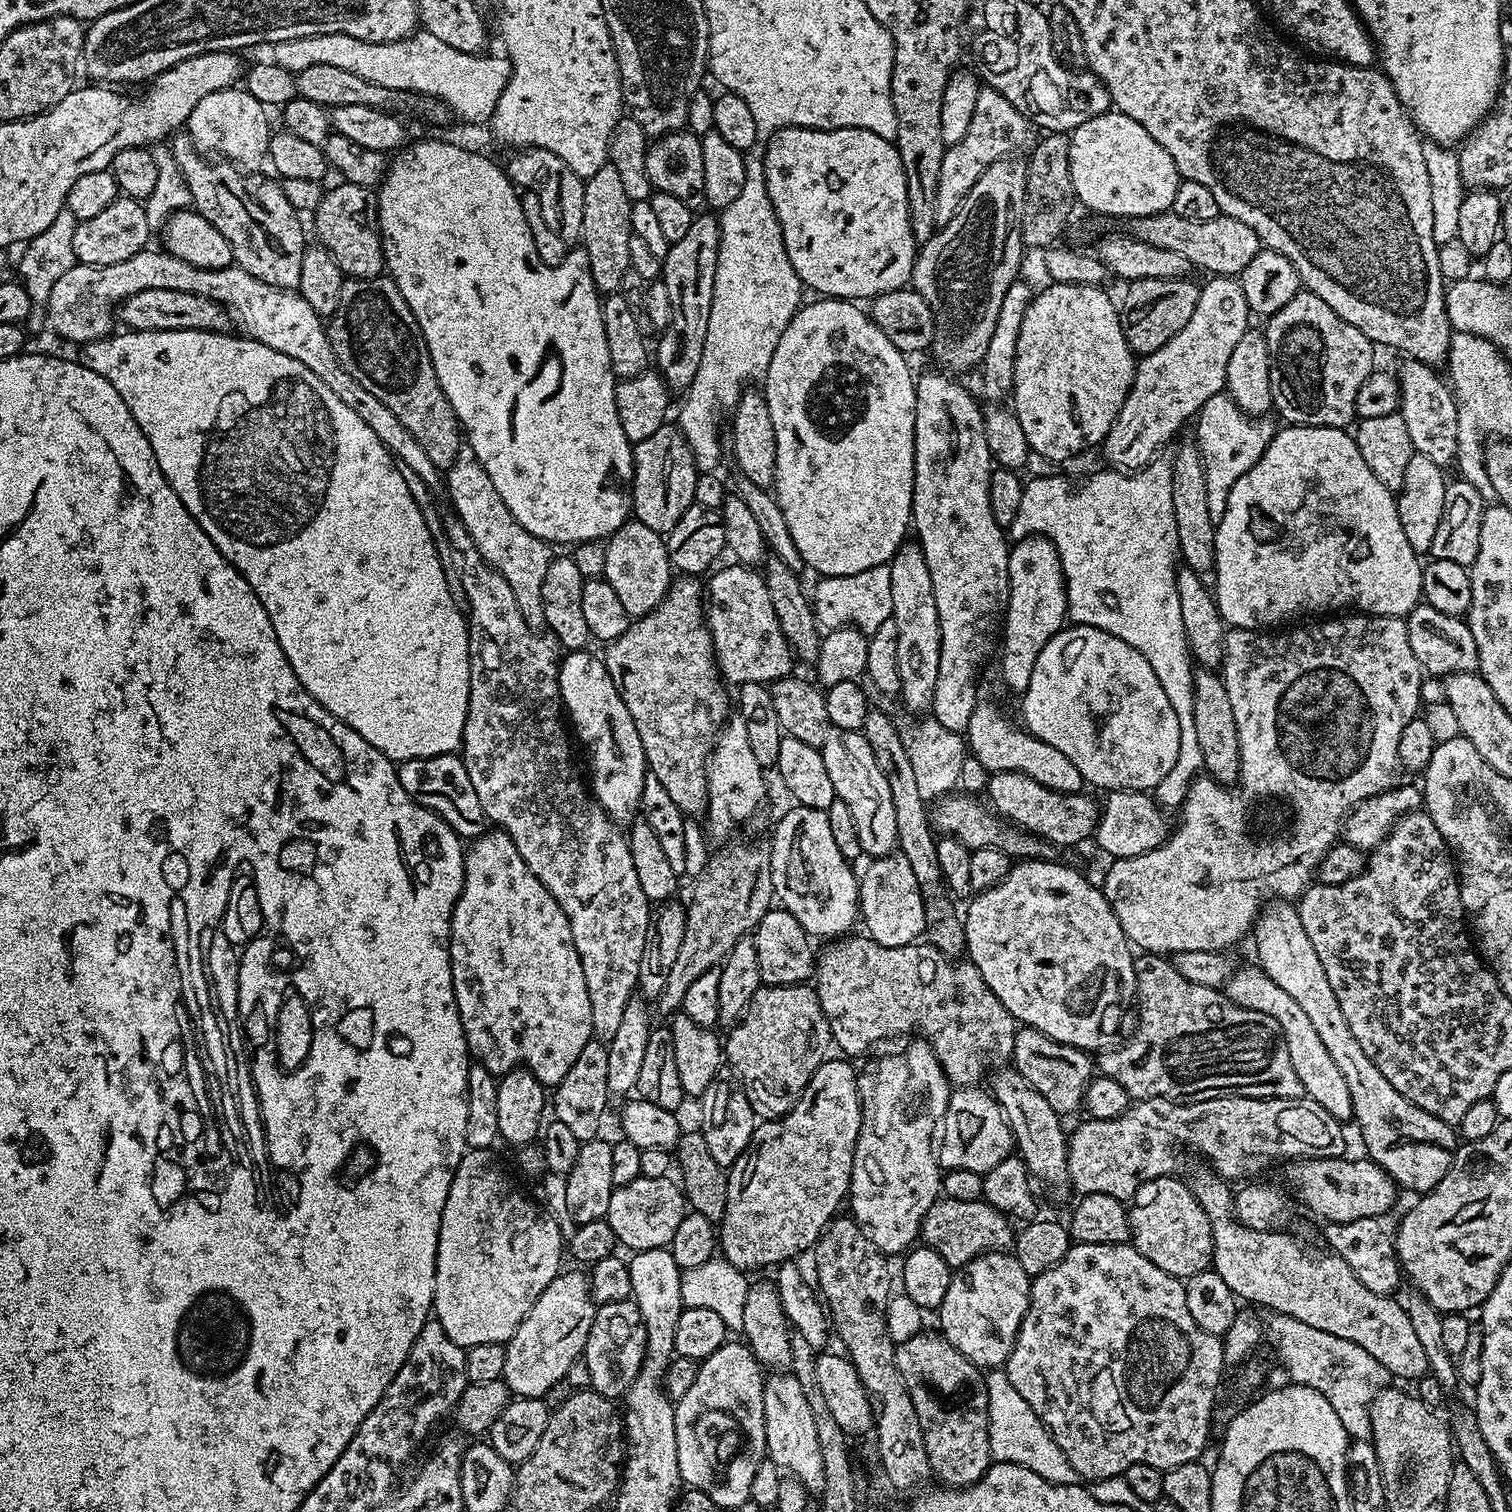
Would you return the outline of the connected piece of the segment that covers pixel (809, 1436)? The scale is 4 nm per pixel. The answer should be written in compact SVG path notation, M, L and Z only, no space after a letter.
M776 1370L764 1381L764 1417L766 1418L766 1456L787 1475L797 1476L808 1487L809 1493L824 1490L822 1453L818 1446L814 1413L806 1402L798 1378L788 1370Z

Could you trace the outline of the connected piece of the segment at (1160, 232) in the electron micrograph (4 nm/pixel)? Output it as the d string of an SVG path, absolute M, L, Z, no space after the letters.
M1169 210L1153 216L1134 216L1127 224L1126 232L1132 239L1141 240L1150 246L1162 246L1162 250L1174 250L1174 254L1182 254L1182 258L1186 258L1193 269L1201 268L1208 272L1204 274L1212 276L1239 277L1262 247L1258 234L1254 234L1246 222L1238 222L1238 218L1223 214L1207 222L1194 222L1194 218L1178 218L1178 214Z

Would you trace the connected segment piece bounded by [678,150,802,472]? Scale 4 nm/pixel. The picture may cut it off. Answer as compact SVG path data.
M749 151L745 155L744 165L746 166L746 182L742 185L742 190L738 193L738 198L734 198L734 202L730 202L730 206L723 209L718 216L720 221L720 245L718 246L718 266L714 270L714 302L710 306L710 326L706 326L706 346L702 350L702 362L698 366L698 374L694 374L694 382L683 393L684 401L680 404L678 427L682 430L682 434L686 438L690 450L694 454L694 462L700 472L716 472L719 469L720 428L716 425L716 411L719 408L728 408L727 410L735 409L737 402L740 401L740 395L746 390L747 384L744 383L747 380L763 381L770 366L770 358L774 358L774 350L778 350L778 338L782 338L782 330L786 330L786 326L790 326L790 322L802 307L802 299L800 300L802 285L798 274L794 270L794 266L790 266L790 258L786 254L786 246L782 238L782 226L774 214L772 203L770 202L770 194L766 190L766 182L764 181L764 157L759 151Z

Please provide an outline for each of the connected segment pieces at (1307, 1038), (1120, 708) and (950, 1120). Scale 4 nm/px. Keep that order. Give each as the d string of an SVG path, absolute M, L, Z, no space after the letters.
M1259 966L1237 967L1222 991L1232 1004L1242 1006L1246 1010L1258 1010L1258 1014L1266 1014L1274 1018L1274 1022L1278 1022L1286 1038L1290 1066L1294 1066L1294 1074L1298 1074L1298 1082L1302 1082L1304 1096L1307 1099L1318 1102L1318 1106L1322 1106L1326 1114L1330 1114L1338 1121L1347 1122L1353 1119L1350 1090L1342 1079L1342 1073L1338 1071L1338 1065L1331 1060L1326 1045L1308 1021L1306 1013L1298 1007L1298 1002L1294 1002L1294 998L1290 998L1290 994L1286 994L1286 990L1282 990L1282 986L1277 986Z
M1072 624L1057 632L1038 654L1029 688L1022 693L1022 700L1023 727L1066 754L1077 766L1085 785L1093 784L1113 792L1154 790L1177 761L1182 746L1178 714L1174 714L1174 706L1170 706L1170 698L1166 698L1166 690L1162 690L1158 682L1158 674L1154 674L1154 666L1150 666L1138 650L1104 630Z
M960 1086L946 1106L944 1123L938 1132L938 1159L941 1169L974 1170L981 1174L994 1170L998 1162L1013 1155L1014 1141L1008 1120L999 1104L980 1086Z

